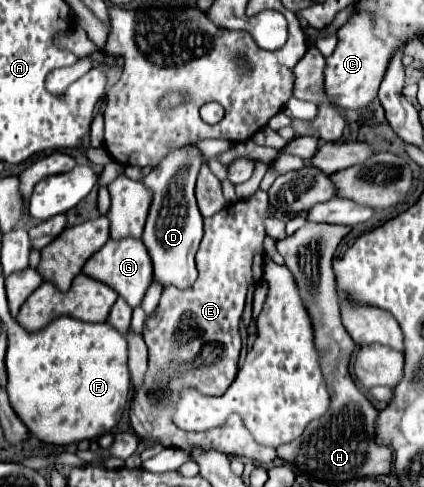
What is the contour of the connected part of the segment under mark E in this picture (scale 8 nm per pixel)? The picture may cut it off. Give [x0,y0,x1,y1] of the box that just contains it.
[129,190,277,464]

